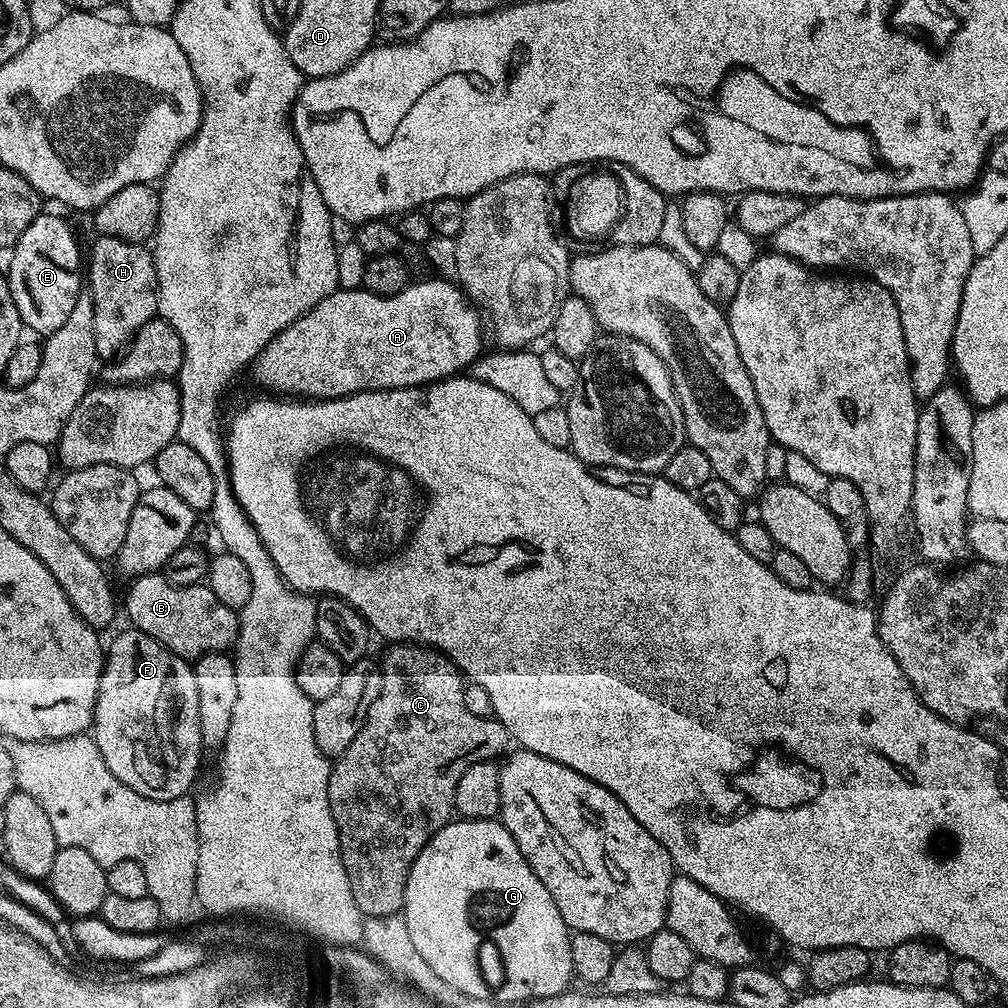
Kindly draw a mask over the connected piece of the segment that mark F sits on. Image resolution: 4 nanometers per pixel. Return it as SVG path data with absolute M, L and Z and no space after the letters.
M134 627L127 631L118 633L112 645L107 645L91 735L114 778L126 782L130 790L138 790L138 794L155 800L173 800L189 795L204 752L198 725L198 685L193 665L166 650L166 646L146 633Z

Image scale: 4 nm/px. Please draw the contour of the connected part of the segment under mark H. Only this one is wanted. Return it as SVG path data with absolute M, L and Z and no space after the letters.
M101 235L92 244L92 260L86 264L86 286L94 298L94 346L101 361L119 357L136 332L158 312L156 261L143 243L132 244L116 236Z

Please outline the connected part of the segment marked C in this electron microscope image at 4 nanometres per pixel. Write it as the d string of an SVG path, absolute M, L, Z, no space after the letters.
M403 642L393 643L389 648L392 649L385 654L384 661L379 661L378 664L384 683L382 694L378 694L378 698L374 698L374 702L368 706L368 717L358 738L354 738L354 742L350 742L350 746L346 746L342 755L335 757L328 783L330 814L334 814L334 822L338 826L340 853L342 854L342 862L346 866L346 878L350 878L350 890L354 894L354 902L358 906L358 910L368 918L394 915L403 909L406 878L410 876L410 866L414 866L414 858L418 858L418 854L422 854L426 842L430 842L430 838L434 838L434 834L438 830L442 830L444 825L453 819L458 778L462 778L462 774L466 774L466 770L470 770L470 766L474 766L474 762L495 761L496 755L507 744L510 744L506 726L502 726L500 720L492 716L475 716L470 714L470 710L466 710L465 677L444 653L422 644L405 644Z

